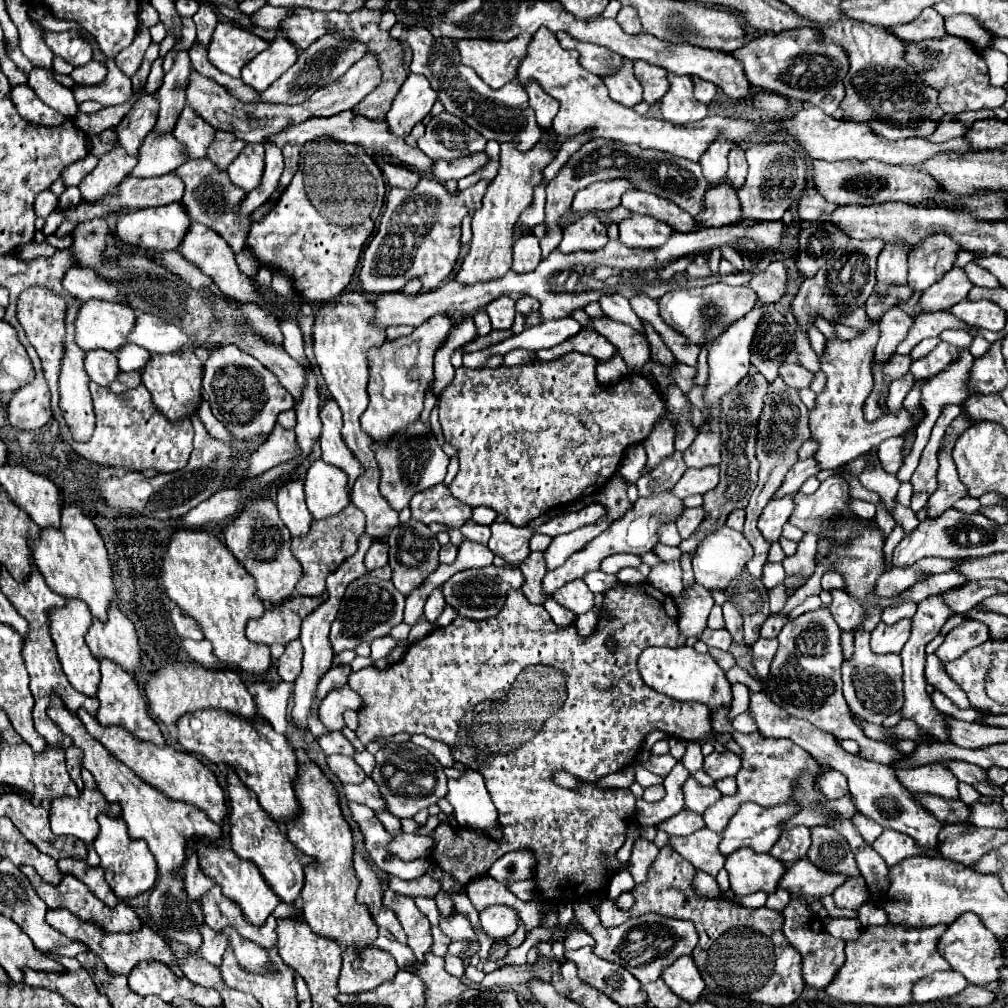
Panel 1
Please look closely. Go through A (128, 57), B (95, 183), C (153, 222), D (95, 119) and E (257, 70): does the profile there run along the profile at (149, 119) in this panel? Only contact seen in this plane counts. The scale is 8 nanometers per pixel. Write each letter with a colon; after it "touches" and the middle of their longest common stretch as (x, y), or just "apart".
A: touches (142, 60)
B: touches (126, 152)
C: apart
D: touches (129, 110)
E: apart

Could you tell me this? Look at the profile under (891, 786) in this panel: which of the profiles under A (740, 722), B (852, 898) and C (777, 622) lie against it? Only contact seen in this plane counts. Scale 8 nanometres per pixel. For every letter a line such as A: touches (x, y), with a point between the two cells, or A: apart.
A: touches (754, 719)
B: apart
C: apart

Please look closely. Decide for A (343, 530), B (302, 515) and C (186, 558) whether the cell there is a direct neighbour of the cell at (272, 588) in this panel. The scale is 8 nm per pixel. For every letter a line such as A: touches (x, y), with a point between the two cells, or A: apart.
A: touches (299, 563)
B: touches (280, 517)
C: touches (245, 569)

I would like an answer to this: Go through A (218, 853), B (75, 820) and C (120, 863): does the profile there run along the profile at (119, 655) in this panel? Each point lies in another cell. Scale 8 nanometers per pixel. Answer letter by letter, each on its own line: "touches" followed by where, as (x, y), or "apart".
A: apart
B: apart
C: apart

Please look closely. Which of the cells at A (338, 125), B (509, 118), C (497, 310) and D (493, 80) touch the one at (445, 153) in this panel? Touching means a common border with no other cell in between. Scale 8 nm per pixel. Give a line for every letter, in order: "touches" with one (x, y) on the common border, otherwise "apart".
A: touches (426, 153)
B: touches (467, 123)
C: apart
D: apart

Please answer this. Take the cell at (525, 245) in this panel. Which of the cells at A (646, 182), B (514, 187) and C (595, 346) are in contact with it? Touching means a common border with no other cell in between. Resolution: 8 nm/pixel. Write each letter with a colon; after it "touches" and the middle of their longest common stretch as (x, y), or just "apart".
A: touches (540, 249)
B: touches (512, 255)
C: apart

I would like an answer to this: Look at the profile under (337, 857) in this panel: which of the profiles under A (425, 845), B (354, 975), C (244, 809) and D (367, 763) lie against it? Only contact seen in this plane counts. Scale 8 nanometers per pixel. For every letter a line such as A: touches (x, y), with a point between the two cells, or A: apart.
A: apart
B: touches (354, 949)
C: touches (303, 853)
D: apart

